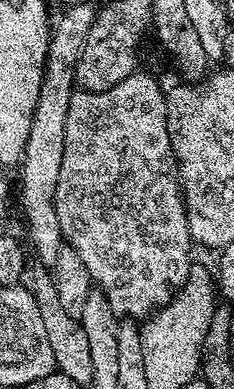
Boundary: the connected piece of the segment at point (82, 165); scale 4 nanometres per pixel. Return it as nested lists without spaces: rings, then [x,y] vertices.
[[[136,70],[128,78],[124,78],[124,82],[108,90],[75,91],[74,97],[68,102],[68,122],[64,122],[64,162],[60,162],[60,178],[56,178],[56,194],[54,195],[56,218],[62,231],[63,241],[69,248],[76,250],[76,254],[80,254],[80,262],[84,262],[91,281],[96,285],[97,291],[105,296],[108,306],[112,306],[114,315],[130,322],[145,321],[165,306],[184,286],[184,282],[190,277],[192,267],[192,261],[190,261],[192,241],[188,230],[186,202],[182,198],[178,163],[174,161],[174,151],[166,121],[166,92],[148,73],[142,71]]]

